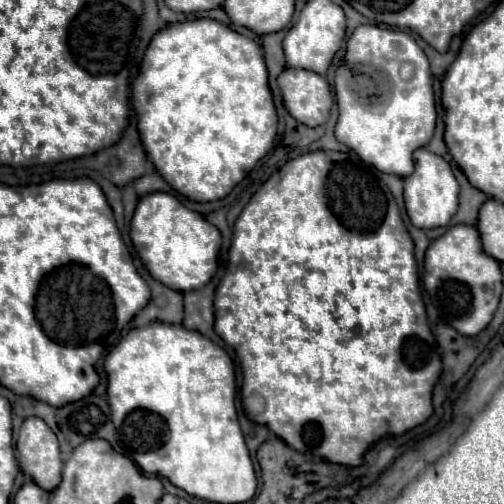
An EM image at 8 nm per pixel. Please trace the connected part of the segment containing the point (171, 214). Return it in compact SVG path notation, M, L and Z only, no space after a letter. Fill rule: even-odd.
M150 193L140 199L132 223L132 243L150 275L176 291L202 289L218 269L222 235L200 213L184 207L170 193Z

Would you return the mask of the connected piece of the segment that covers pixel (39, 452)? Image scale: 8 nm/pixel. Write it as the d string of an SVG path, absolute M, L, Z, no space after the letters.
M28 417L18 433L16 457L22 471L46 491L58 487L62 479L60 445L54 431L40 419Z

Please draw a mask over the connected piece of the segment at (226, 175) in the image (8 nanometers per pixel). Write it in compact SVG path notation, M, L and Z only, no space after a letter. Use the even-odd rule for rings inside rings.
M214 19L172 23L152 37L140 73L132 83L132 105L138 113L138 131L150 161L170 187L192 201L224 199L270 151L278 131L260 47Z

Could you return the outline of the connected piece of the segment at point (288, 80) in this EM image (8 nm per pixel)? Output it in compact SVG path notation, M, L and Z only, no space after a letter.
M284 69L278 77L278 85L284 97L288 113L308 125L318 127L330 119L332 93L328 81L306 69Z

